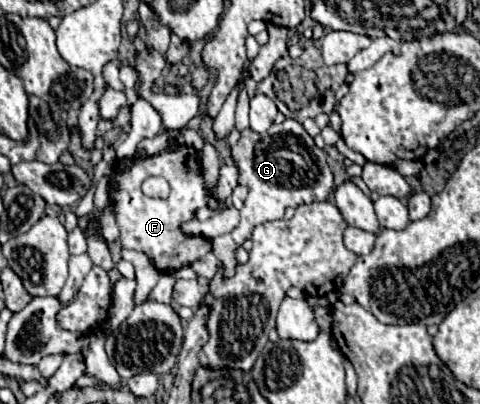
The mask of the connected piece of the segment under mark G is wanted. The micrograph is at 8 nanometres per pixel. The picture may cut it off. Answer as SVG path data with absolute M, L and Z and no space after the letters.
M287 118L281 124L273 124L265 134L257 134L249 128L243 130L239 142L231 148L231 158L239 170L239 184L247 186L249 194L241 208L239 226L231 234L213 240L213 252L223 262L227 276L231 276L237 264L233 254L235 248L251 238L251 230L257 224L279 220L287 208L295 208L299 204L323 202L333 192L333 172L327 166L327 154L315 146L313 138L297 120Z

